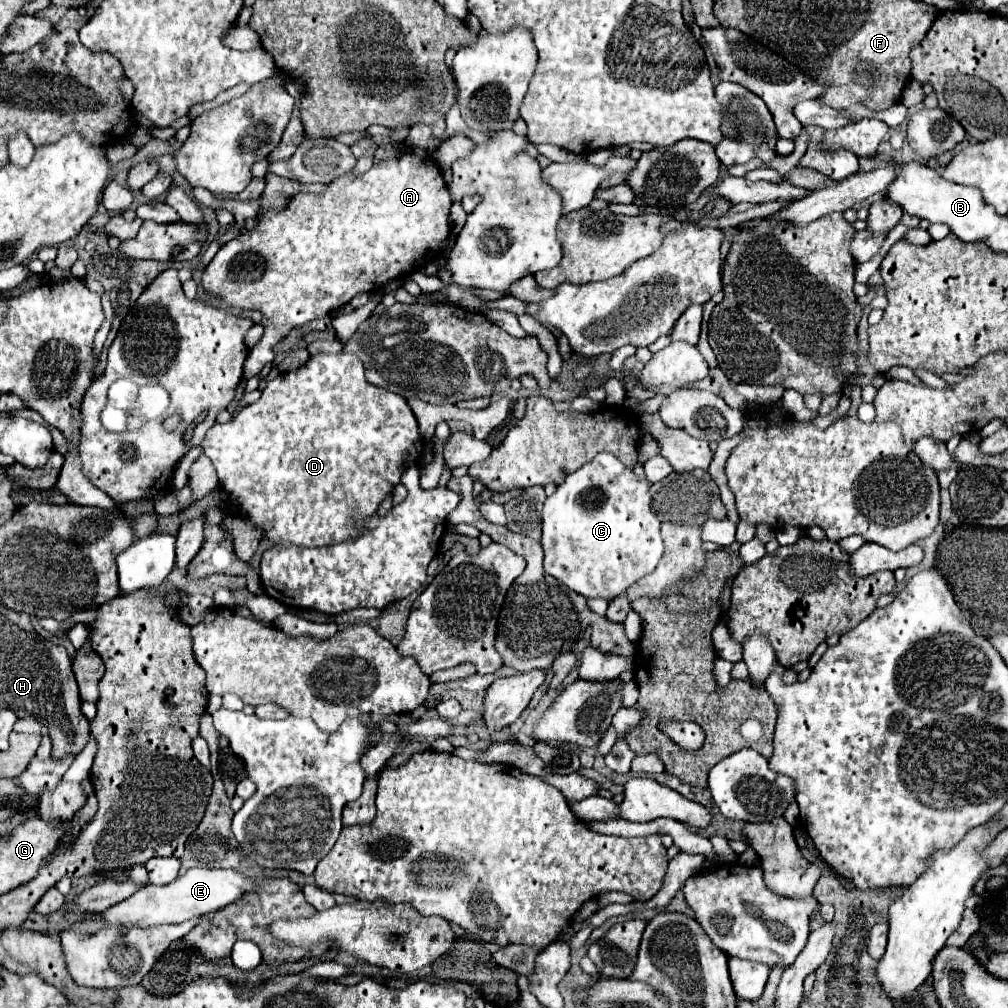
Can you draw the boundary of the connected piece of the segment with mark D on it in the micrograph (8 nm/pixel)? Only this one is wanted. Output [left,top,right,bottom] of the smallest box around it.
[199,352,423,546]

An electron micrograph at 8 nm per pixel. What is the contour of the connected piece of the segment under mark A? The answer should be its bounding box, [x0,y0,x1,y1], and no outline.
[201,152,451,380]

